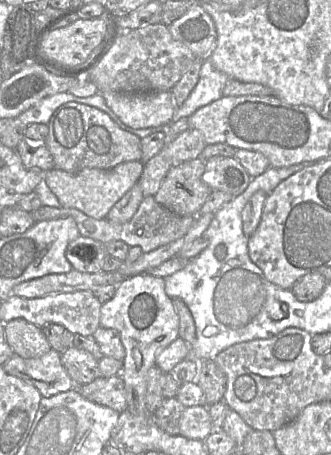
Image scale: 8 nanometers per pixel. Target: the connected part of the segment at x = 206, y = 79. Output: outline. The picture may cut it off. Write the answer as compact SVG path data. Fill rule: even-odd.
M209 59L202 60L199 80L187 99L175 108L171 123L191 116L199 108L223 97L223 88L229 77L215 69Z

